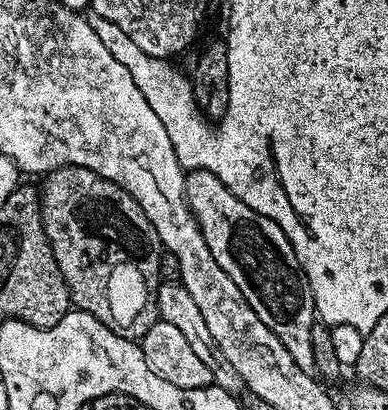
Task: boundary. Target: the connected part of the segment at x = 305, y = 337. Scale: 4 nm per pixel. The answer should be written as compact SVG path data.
M191 170L184 184L186 203L200 228L212 260L224 268L228 280L240 288L244 300L260 320L284 344L292 360L304 370L315 373L310 329L316 322L314 297L296 260L296 252L284 236L280 224L260 216L240 200L212 172Z

